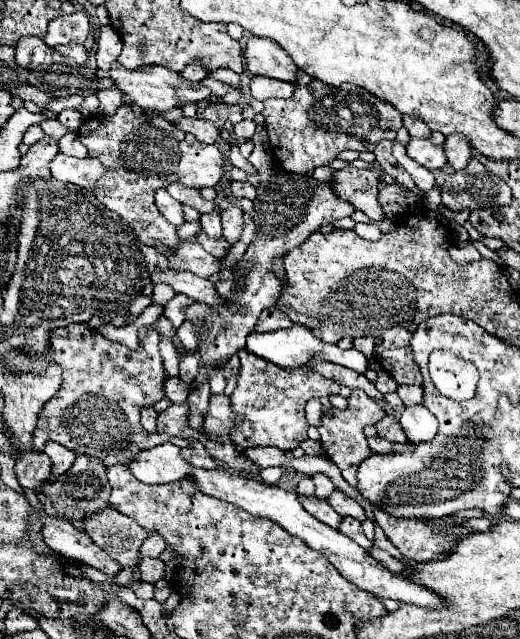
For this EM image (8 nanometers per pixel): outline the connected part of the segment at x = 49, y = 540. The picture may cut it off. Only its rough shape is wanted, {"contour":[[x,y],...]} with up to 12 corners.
{"contour":[[23,489],[43,523],[43,541],[61,557],[115,575],[121,565],[63,519],[49,517]]}

